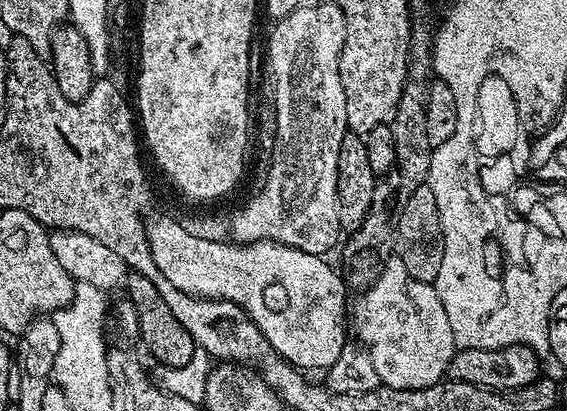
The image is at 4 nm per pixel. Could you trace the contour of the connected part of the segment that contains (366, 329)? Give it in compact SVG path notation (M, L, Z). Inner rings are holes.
M390 257L363 291L358 308L352 311L352 331L358 334L357 342L368 349L379 384L392 389L424 389L443 382L456 348L448 313L444 313L433 283L416 281L404 269L404 261Z

